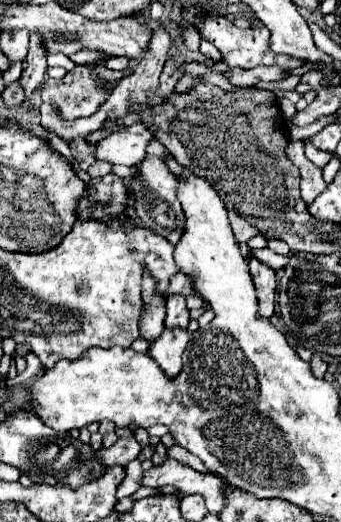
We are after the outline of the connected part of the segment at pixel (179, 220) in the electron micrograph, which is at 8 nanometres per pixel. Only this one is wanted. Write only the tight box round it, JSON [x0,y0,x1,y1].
[130,157,184,245]

